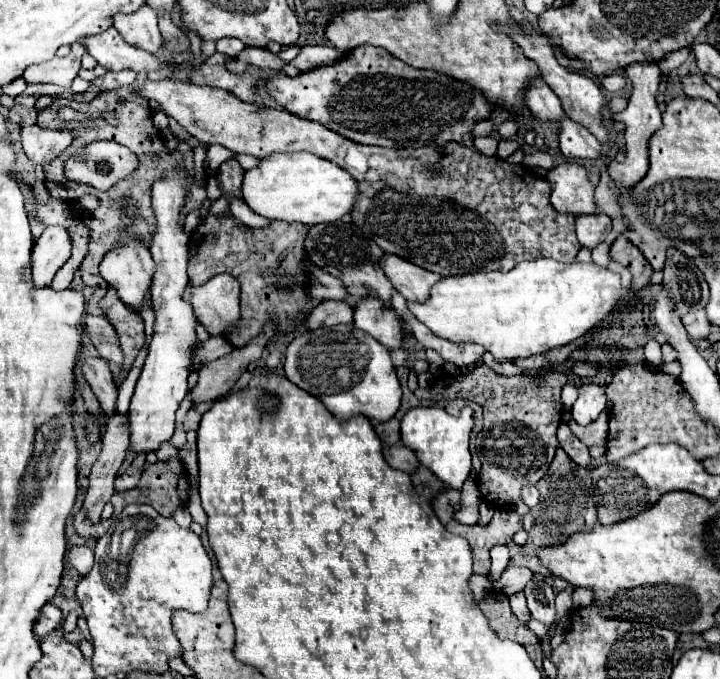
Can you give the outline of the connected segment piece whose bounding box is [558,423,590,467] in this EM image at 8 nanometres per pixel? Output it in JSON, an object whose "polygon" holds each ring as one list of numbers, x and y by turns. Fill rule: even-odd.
{"polygon":[[560,423,560,427,558,427,558,441,560,441,560,447,568,453,568,457,572,457,572,461,576,461,576,465,580,465,580,467,590,465,588,447,578,437,574,437,574,433,570,431,570,427,566,423]]}

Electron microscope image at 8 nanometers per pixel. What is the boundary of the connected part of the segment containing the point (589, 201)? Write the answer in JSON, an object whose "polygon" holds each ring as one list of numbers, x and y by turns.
{"polygon":[[562,163,548,171,546,181,552,185,552,207,558,213,590,215,596,209,594,185,588,181,588,171,574,163]]}

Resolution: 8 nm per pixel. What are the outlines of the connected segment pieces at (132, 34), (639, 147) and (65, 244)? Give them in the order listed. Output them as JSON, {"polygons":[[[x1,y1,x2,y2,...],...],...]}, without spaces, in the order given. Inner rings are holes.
{"polygons":[[[142,5,138,11,130,15,116,15,114,27,122,35,122,39,132,47,140,47,148,53,156,53,162,47,158,13,148,5]],[[632,63,626,67,626,75,632,81,632,97,628,101,628,107,620,113,622,121,626,123,626,161,610,163,610,177,624,187,630,187,638,183,646,171,648,171,648,139,662,127,660,109,656,103,656,91,660,83,660,69,656,63]],[[48,227,32,249,32,281,38,287,50,285,56,271,68,261,72,239,62,227]]]}

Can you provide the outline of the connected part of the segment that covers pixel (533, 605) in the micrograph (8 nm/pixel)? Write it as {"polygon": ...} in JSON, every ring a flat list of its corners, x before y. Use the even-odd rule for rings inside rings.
{"polygon":[[534,573,534,577,528,581,526,589,528,609,534,619,552,625,556,621,556,607,554,607,554,589,546,583,546,577,542,573]]}

